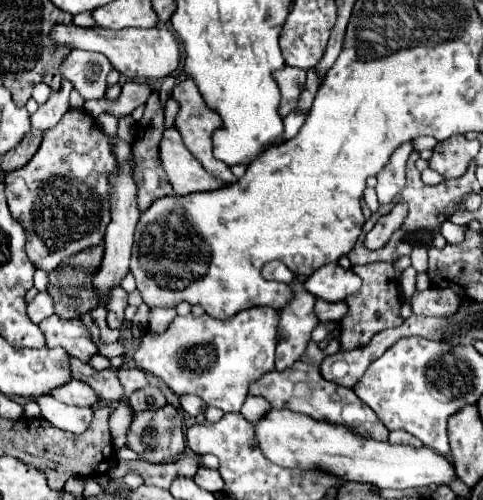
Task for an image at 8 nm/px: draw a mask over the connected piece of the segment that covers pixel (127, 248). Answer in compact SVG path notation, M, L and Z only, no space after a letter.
M119 164L117 174L113 174L113 190L111 190L111 222L107 226L105 232L105 240L103 240L103 260L99 270L93 274L93 288L99 296L99 304L89 312L93 318L93 324L99 328L101 332L101 340L105 344L117 342L119 340L119 330L113 330L107 326L107 298L111 294L111 290L115 286L121 284L121 280L129 274L129 258L131 258L131 246L133 246L133 232L135 232L135 224L139 220L139 210L135 206L135 182L133 182L133 166L129 164Z

